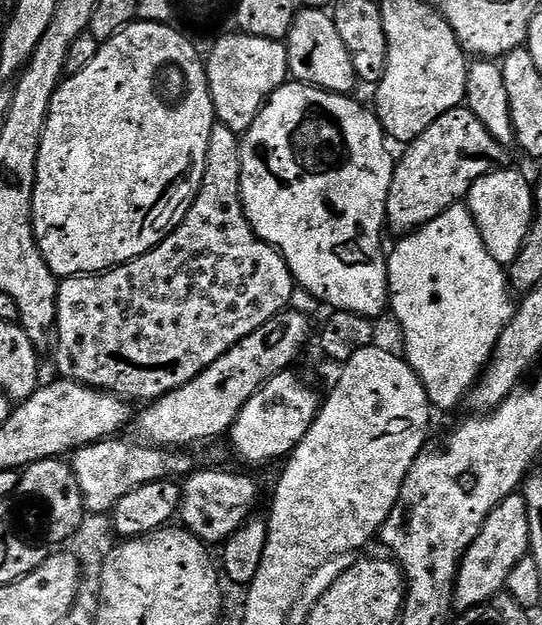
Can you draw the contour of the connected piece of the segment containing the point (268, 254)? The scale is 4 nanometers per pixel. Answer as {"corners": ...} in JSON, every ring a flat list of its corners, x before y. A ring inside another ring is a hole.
{"corners":[[215,122,212,129,212,137,208,137,208,153,206,154,206,168,204,169,204,177,202,178,202,188,198,190,198,196,192,201,192,205,186,211,186,215,182,218,177,227,169,232,163,239,157,243,151,251,144,253,140,257,136,257,127,263,121,263,120,266,114,267,110,271,103,271,97,275,71,275,63,278,58,284,58,308,56,309,56,317,54,318,54,329,52,335,52,347,54,343,54,363,58,366,58,375,64,379,70,379,73,383,82,383,86,387,95,387,98,391,108,391,112,395,121,395,127,401,135,401,134,399,146,399,142,401,153,401,166,395,169,391,180,389,188,381,192,381,204,370,208,365,212,365,224,353,228,353,228,349,232,349,232,345,236,345,244,337,248,337,248,333,252,333,260,325,264,325,264,321,268,321,272,317,276,317,281,311,287,310,291,306,290,298,293,297,294,291,296,292,296,284,294,282,294,275,288,269,288,265,284,261,284,257,277,251,276,248,271,247,262,239,258,238,258,234,250,228,250,222,246,216,246,210,242,208,242,182,240,181,240,153,242,152,242,144,240,142,239,132,228,129,220,122]]}

